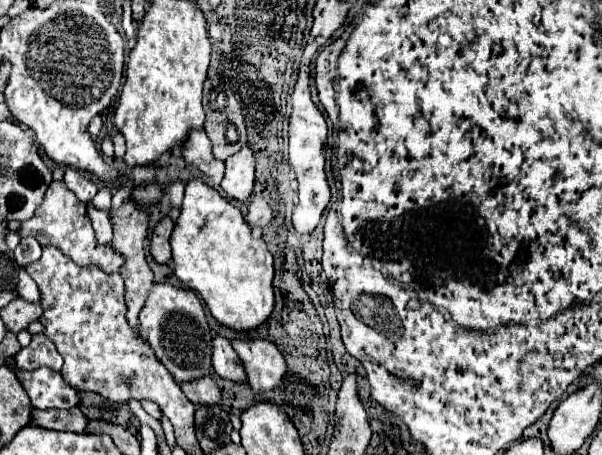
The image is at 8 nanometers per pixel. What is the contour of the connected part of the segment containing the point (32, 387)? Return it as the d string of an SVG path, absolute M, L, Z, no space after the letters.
M46 366L40 370L16 370L18 380L22 382L24 390L28 392L32 404L40 410L48 408L74 408L78 404L78 392L68 386L60 372L54 372Z

